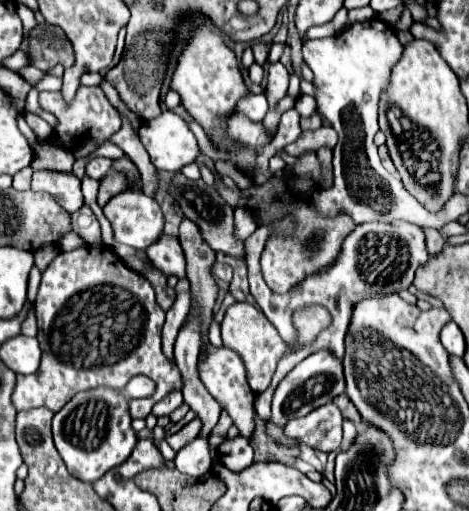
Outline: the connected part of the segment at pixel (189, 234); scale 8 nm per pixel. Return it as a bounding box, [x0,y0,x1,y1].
[179,218,217,346]

